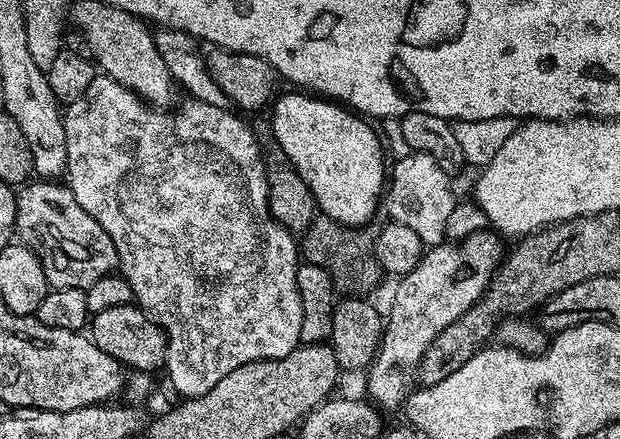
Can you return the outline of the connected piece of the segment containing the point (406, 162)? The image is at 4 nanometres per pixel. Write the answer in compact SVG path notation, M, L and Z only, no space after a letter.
M412 152L411 155L406 156L405 158L401 158L400 160L395 160L393 166L395 169L390 169L389 172L389 183L385 188L385 208L387 204L387 212L392 221L396 224L400 224L401 226L409 226L409 230L414 230L417 234L417 238L421 238L421 242L424 246L434 246L436 244L442 244L447 240L447 231L445 230L446 224L449 222L449 214L453 214L453 210L455 209L455 205L457 203L457 197L455 197L455 192L451 189L451 180L452 177L445 170L441 170L441 166L437 166L437 162L433 162L433 158L429 158L429 154L421 154L420 152Z

